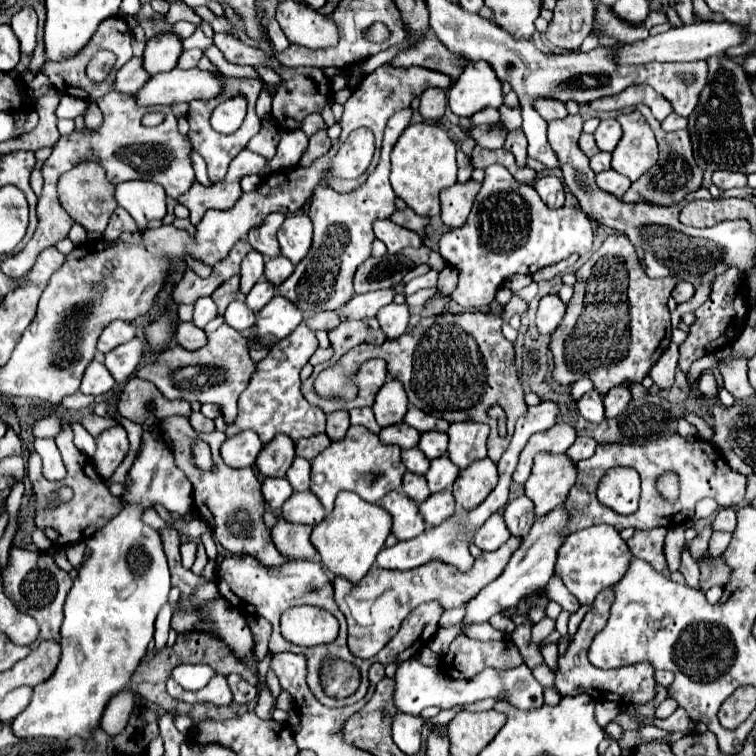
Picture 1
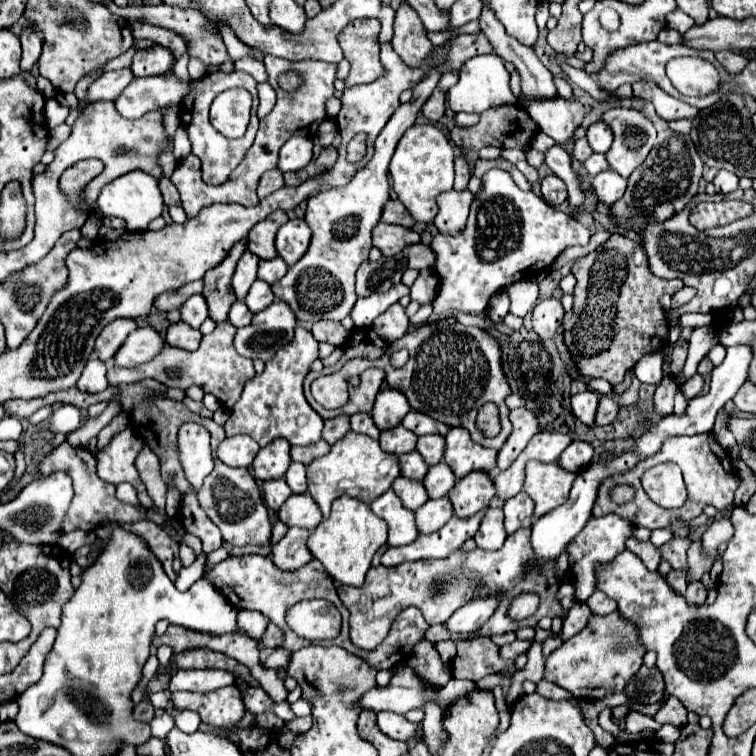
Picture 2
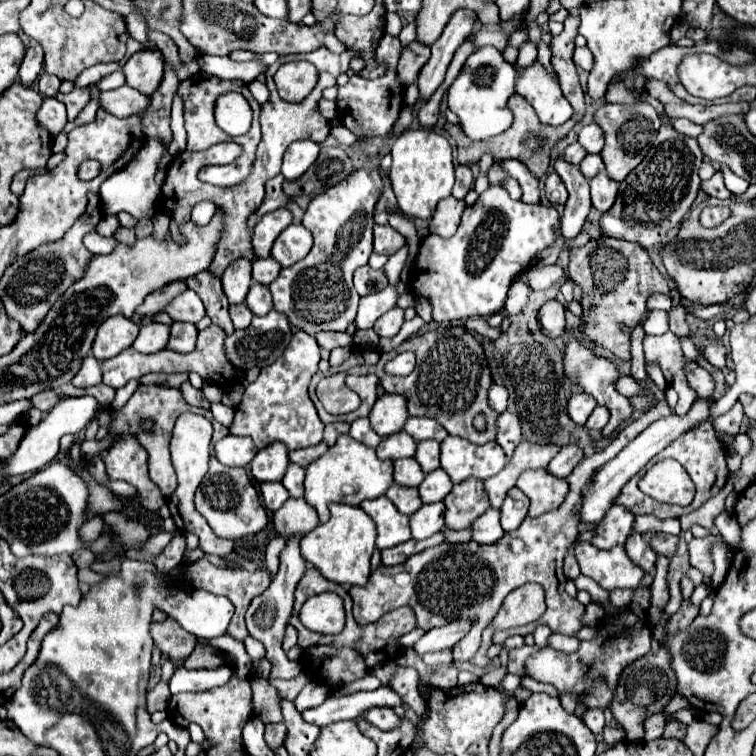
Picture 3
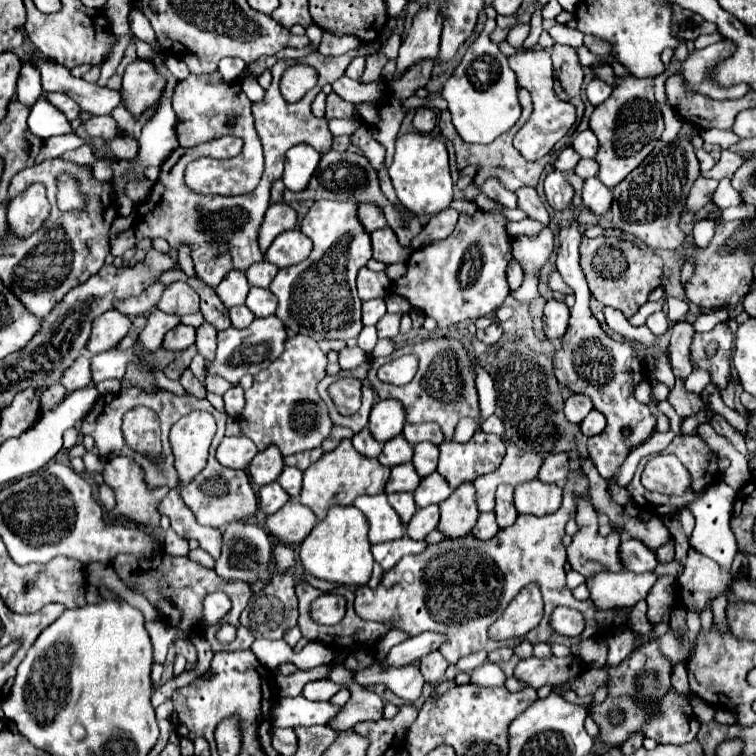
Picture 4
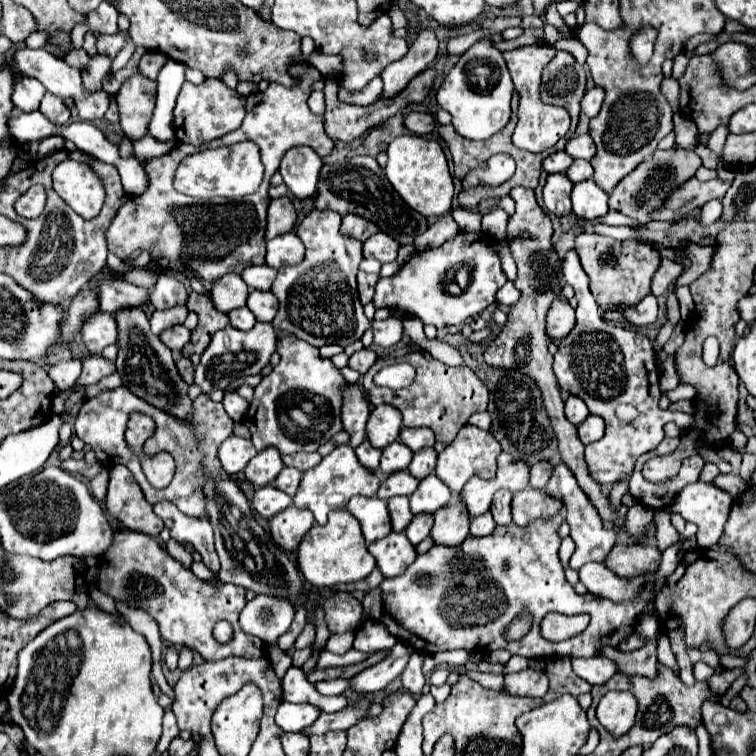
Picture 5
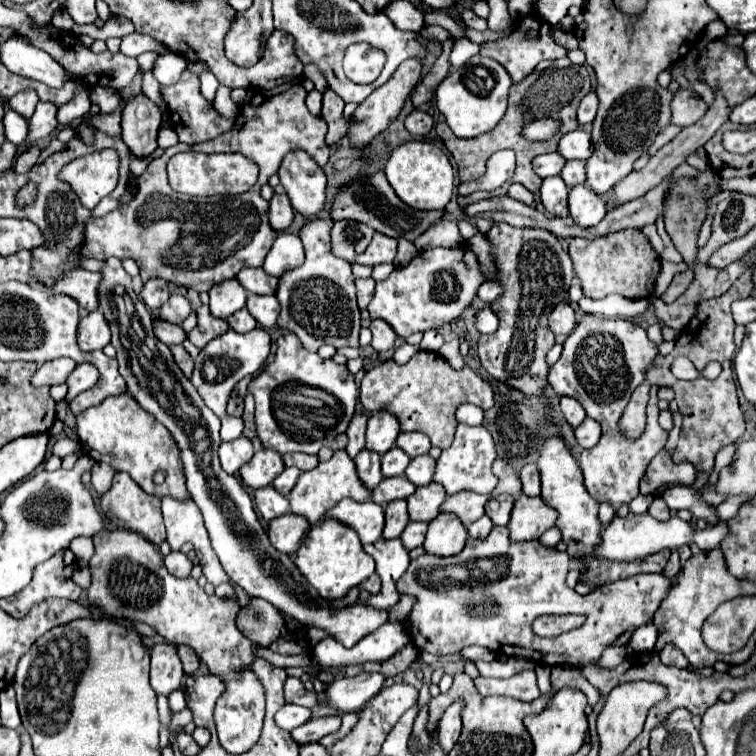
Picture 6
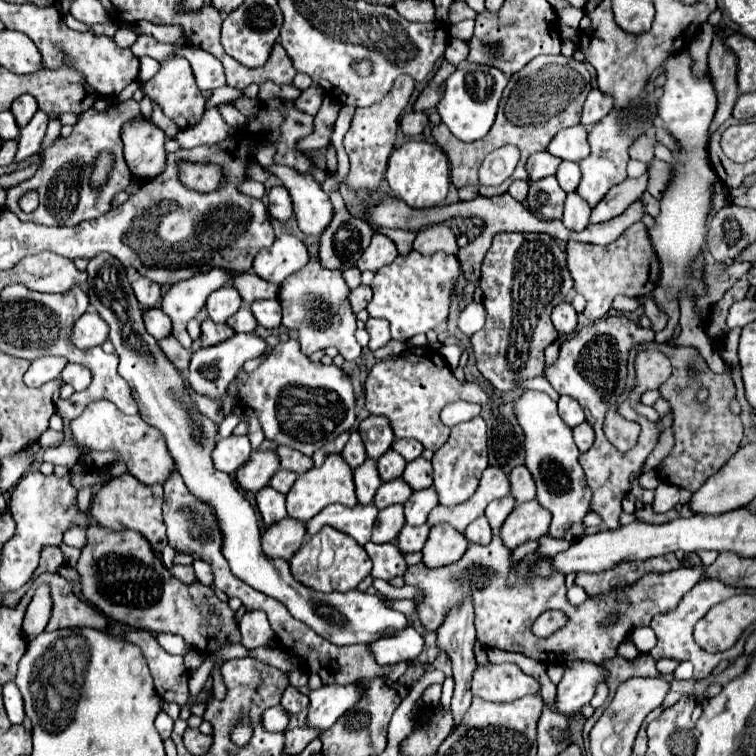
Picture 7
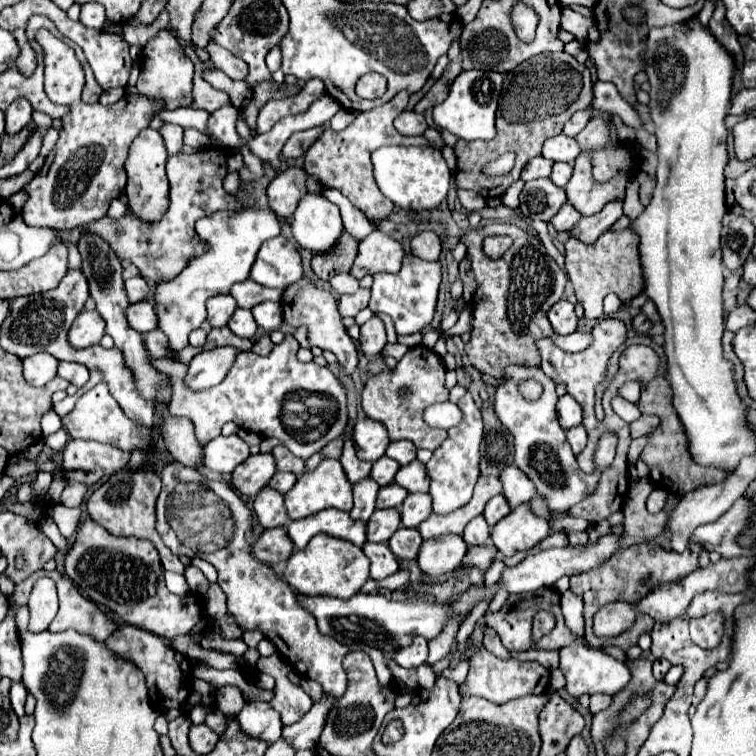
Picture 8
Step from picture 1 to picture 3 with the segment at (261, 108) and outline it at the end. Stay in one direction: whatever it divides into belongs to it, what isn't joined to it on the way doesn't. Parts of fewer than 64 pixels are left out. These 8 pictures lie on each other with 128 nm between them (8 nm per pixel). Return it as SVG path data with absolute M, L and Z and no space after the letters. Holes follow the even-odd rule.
M258 80L250 82L250 84L248 84L248 90L250 90L250 94L254 96L254 100L256 100L258 104L264 104L264 102L268 100L268 96L270 96L270 92L268 92L266 84L258 82Z

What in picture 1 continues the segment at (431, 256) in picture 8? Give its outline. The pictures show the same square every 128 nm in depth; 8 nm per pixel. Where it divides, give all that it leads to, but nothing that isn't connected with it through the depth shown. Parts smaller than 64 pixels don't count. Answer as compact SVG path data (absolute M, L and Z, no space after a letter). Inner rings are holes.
M468 180L466 184L454 184L440 192L440 218L448 228L460 228L472 208L472 200L476 198L480 184Z

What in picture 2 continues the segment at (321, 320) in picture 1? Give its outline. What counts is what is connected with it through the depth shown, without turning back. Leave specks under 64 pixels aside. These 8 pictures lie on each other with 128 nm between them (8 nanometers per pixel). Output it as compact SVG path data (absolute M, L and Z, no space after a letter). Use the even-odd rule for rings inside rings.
M328 320L312 324L310 332L318 342L328 342L332 346L342 346L350 336L350 332L344 330L344 326L340 322L328 322Z

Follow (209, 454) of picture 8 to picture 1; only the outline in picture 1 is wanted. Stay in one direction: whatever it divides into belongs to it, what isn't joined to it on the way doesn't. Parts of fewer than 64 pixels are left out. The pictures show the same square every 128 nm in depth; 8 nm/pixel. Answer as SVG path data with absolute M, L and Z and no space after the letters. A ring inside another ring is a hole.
M242 432L234 438L224 440L220 448L220 456L232 468L248 468L254 466L260 450L262 450L262 442L256 436L256 432Z

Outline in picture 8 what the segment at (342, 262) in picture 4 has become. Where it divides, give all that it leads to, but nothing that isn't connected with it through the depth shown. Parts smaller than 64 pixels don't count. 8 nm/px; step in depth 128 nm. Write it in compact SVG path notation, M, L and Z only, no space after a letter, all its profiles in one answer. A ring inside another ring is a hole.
M302 278L300 282L292 284L290 288L284 290L282 296L282 312L284 312L284 322L298 328L298 326L308 326L308 338L312 346L330 350L336 354L338 364L342 366L346 376L352 376L358 364L358 352L352 342L352 338L346 334L346 328L342 326L342 316L338 312L338 304L332 296L330 290L320 290L316 288L310 280Z

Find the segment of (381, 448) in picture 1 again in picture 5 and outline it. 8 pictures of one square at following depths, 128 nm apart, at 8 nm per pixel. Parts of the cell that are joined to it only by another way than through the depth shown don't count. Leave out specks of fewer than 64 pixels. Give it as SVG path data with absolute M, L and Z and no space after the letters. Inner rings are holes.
M336 446L322 462L308 472L304 472L298 492L292 498L292 504L298 508L306 508L314 514L318 524L326 522L328 512L344 508L352 496L374 496L380 486L380 480L376 474L368 472L356 458L354 450L350 446Z

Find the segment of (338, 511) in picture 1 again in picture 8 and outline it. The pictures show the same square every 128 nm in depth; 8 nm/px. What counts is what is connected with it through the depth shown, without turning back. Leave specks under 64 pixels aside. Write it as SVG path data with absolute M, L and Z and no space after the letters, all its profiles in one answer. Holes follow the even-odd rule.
M314 536L304 550L298 550L288 558L282 578L304 596L334 596L348 600L368 580L368 558L362 548L348 540L336 540L332 536Z

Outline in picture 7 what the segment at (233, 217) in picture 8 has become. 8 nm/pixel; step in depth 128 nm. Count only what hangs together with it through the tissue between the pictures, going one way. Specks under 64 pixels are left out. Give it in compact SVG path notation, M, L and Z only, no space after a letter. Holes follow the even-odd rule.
M210 268L206 272L200 272L188 280L172 284L164 298L162 298L162 310L172 320L172 336L184 346L190 348L192 340L186 332L188 320L196 318L198 312L206 306L206 298L230 284L234 280L236 272L230 272L226 268Z

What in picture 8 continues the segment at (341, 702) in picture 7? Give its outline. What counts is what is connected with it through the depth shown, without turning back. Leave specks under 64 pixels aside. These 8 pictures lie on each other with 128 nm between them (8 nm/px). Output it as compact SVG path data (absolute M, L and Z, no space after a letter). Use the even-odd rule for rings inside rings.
M322 696L322 700L316 702L312 706L312 710L300 722L282 728L282 738L296 750L316 748L316 740L320 738L320 732L324 728L324 720L326 720L332 704L336 704L336 698Z

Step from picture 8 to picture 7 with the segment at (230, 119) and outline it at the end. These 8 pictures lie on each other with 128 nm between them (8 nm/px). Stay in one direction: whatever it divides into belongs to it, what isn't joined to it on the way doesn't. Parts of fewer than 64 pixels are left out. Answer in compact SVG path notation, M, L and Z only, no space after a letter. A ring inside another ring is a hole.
M208 108L202 120L196 126L190 126L184 132L180 132L176 140L182 144L182 148L194 148L200 144L218 144L236 134L238 130L222 120L218 108ZM265 139L262 146L257 149L255 160L266 170L272 172L274 176L278 176L282 180L282 184L288 188L292 200L294 200L294 216L296 216L296 222L298 222L298 228L300 232L304 232L306 236L320 236L328 224L332 222L332 216L334 216L334 208L332 208L332 202L330 198L326 196L326 192L322 190L322 186L318 182L314 182L314 178L310 176L302 176L298 174L294 168L290 166L282 166L282 164L275 164L273 162L273 156L275 154L275 148L268 146L268 139Z

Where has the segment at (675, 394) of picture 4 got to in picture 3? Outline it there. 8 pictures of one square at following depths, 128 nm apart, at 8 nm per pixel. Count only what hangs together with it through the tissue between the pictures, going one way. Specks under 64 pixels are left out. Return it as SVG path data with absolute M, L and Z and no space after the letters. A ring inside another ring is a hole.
M666 332L662 336L646 336L644 338L644 354L648 364L658 364L666 382L676 388L678 392L678 404L674 412L678 416L684 416L690 412L692 404L696 402L698 394L688 386L688 380L684 376L684 364L688 362L682 354L680 340Z

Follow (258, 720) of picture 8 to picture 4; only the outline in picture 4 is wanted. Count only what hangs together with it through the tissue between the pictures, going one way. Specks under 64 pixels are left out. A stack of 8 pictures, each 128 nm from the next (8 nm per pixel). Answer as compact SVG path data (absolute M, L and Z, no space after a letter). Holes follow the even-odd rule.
M302 694L294 698L280 698L272 708L272 722L278 728L300 728L326 724L340 708L330 702L312 702Z

